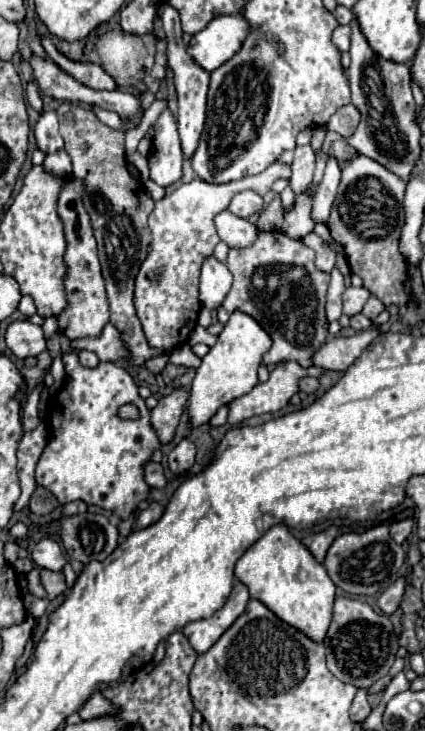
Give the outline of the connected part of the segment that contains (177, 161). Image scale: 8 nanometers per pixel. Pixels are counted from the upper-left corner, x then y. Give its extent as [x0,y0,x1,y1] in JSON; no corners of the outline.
[148,110,182,186]

